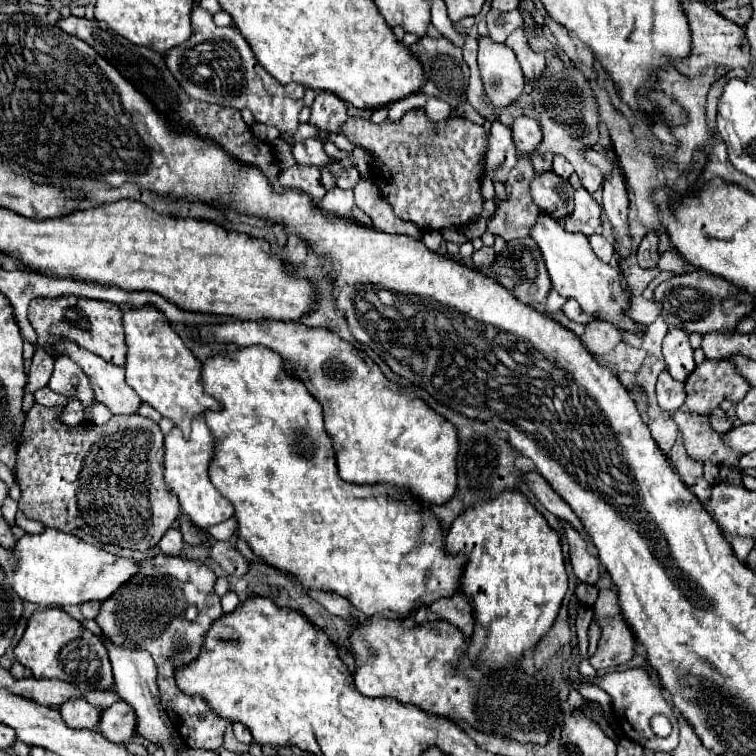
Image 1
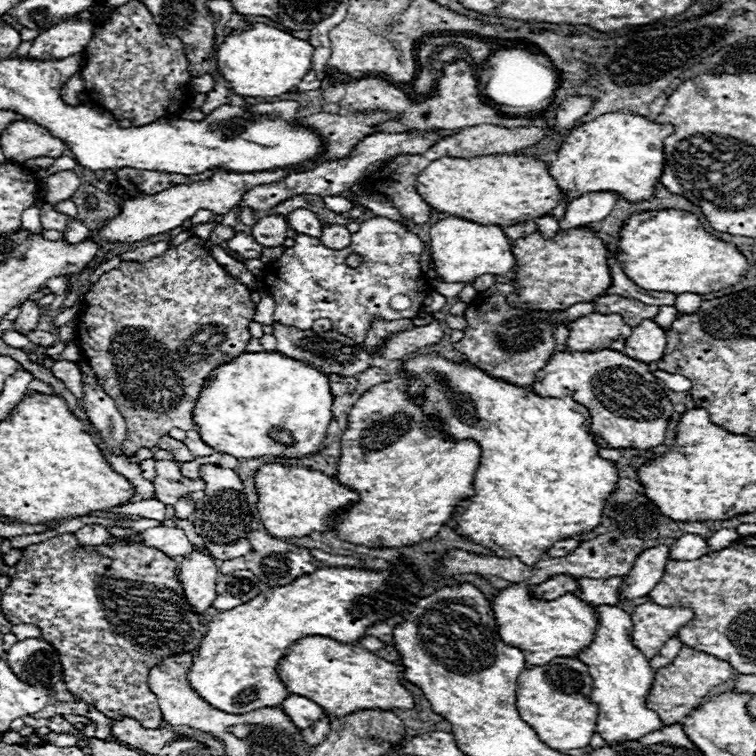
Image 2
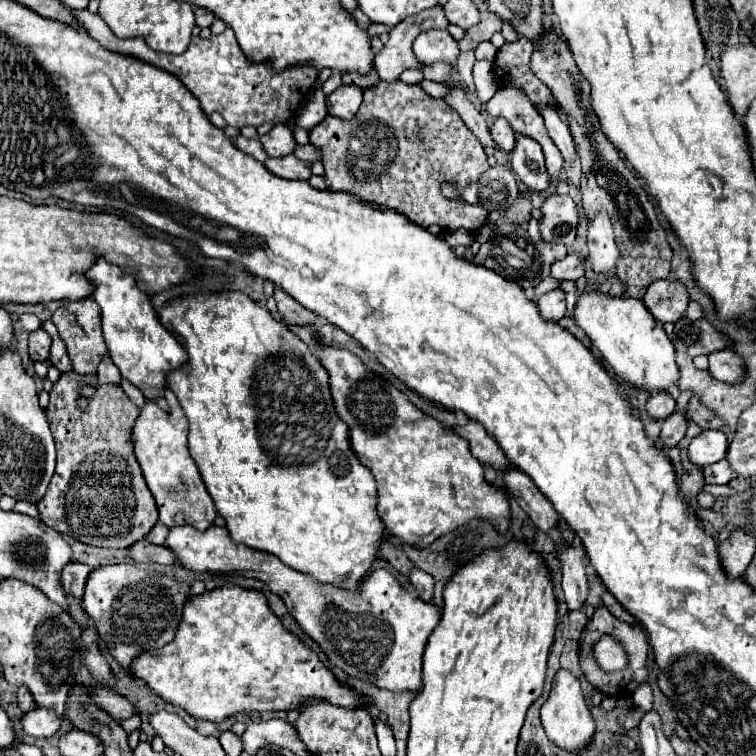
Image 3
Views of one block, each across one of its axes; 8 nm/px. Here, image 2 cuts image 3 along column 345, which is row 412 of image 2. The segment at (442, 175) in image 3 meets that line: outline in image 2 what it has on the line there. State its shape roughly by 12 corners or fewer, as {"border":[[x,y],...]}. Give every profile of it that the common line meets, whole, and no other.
{"border":[[198,236],[86,294],[124,454],[194,430],[256,306]]}

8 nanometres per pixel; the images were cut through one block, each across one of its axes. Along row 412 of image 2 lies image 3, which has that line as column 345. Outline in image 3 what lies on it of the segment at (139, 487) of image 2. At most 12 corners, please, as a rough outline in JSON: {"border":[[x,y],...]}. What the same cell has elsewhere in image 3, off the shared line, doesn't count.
{"border":[[340,86],[326,98],[330,116],[350,120],[362,104],[358,86]]}

